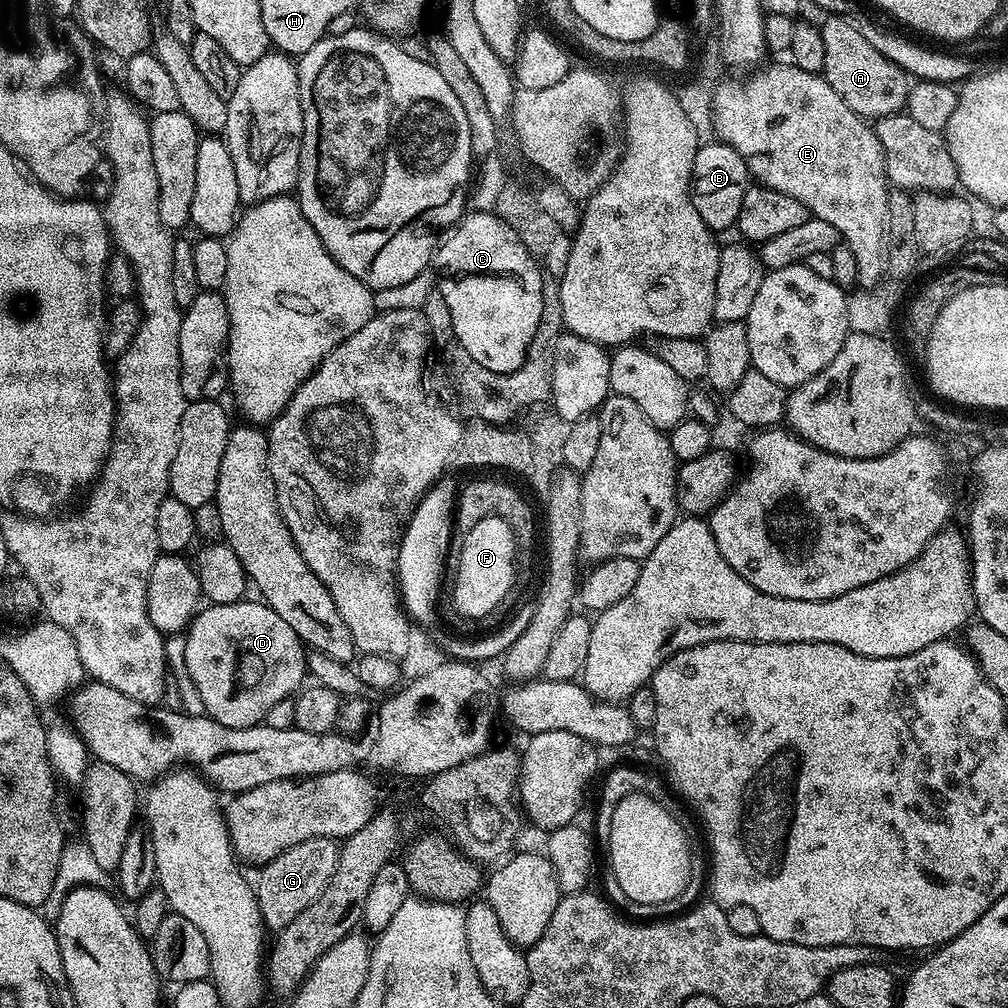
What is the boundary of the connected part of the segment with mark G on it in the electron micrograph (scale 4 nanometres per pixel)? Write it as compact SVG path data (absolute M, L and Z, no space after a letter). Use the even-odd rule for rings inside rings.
M320 837L299 843L298 846L285 850L278 858L261 867L260 878L254 888L256 901L259 904L260 916L265 925L273 931L280 931L297 917L327 886L329 878L336 869L336 860L339 856L338 846L335 841Z

